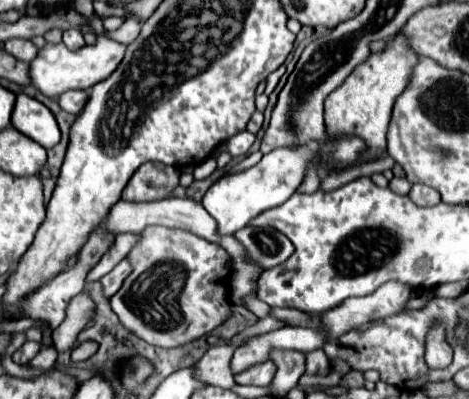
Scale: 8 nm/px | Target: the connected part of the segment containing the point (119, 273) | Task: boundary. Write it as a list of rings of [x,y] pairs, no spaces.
[[[123,259],[113,271],[109,271],[105,277],[101,277],[101,285],[103,285],[103,293],[105,297],[113,297],[119,287],[123,285],[125,277],[131,273],[131,265],[129,265],[129,259]]]

